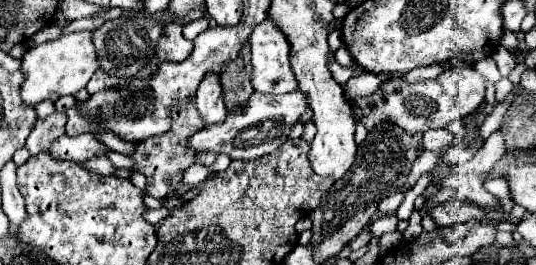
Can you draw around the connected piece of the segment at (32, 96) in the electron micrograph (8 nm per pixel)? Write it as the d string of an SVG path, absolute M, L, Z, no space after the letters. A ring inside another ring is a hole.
M89 31L67 33L59 39L31 47L21 59L21 71L25 73L25 79L19 89L21 101L29 107L35 107L39 101L49 99L53 93L75 95L79 89L83 89L87 85L87 81L91 79L91 75L97 69L99 69L99 63L97 63L97 55L93 51Z

